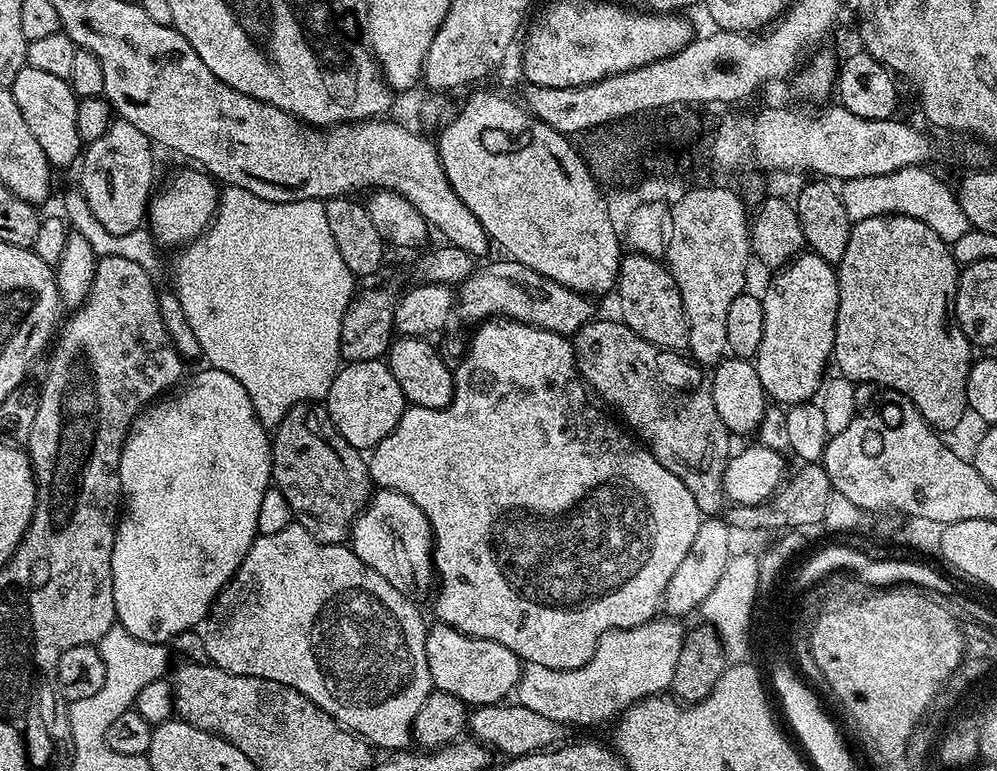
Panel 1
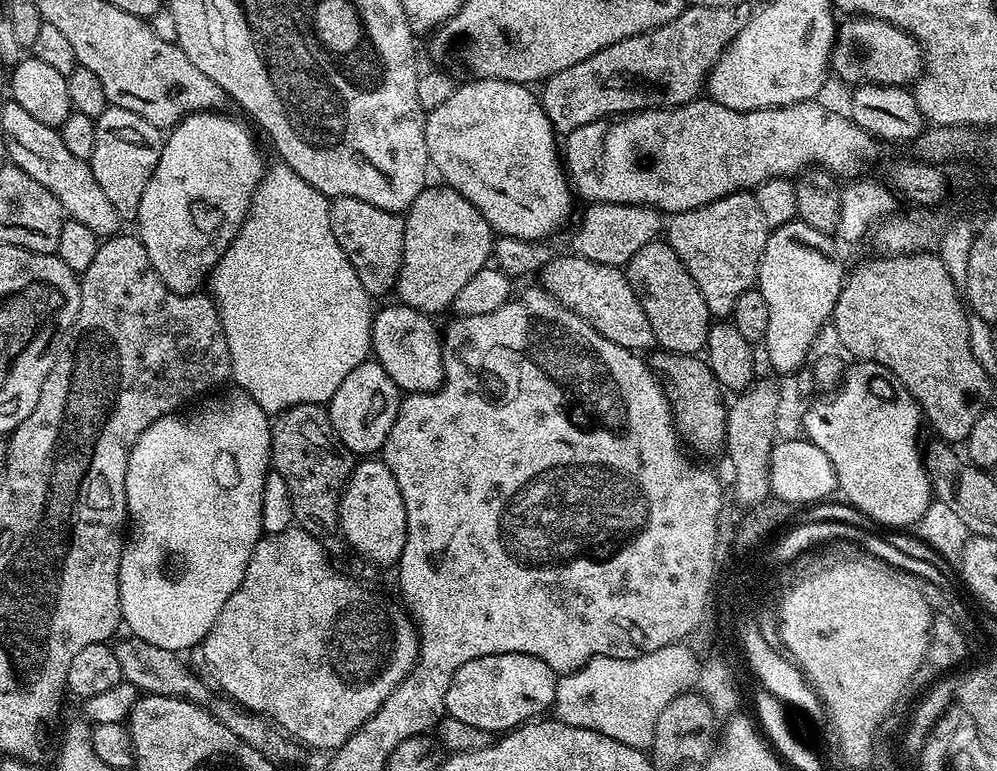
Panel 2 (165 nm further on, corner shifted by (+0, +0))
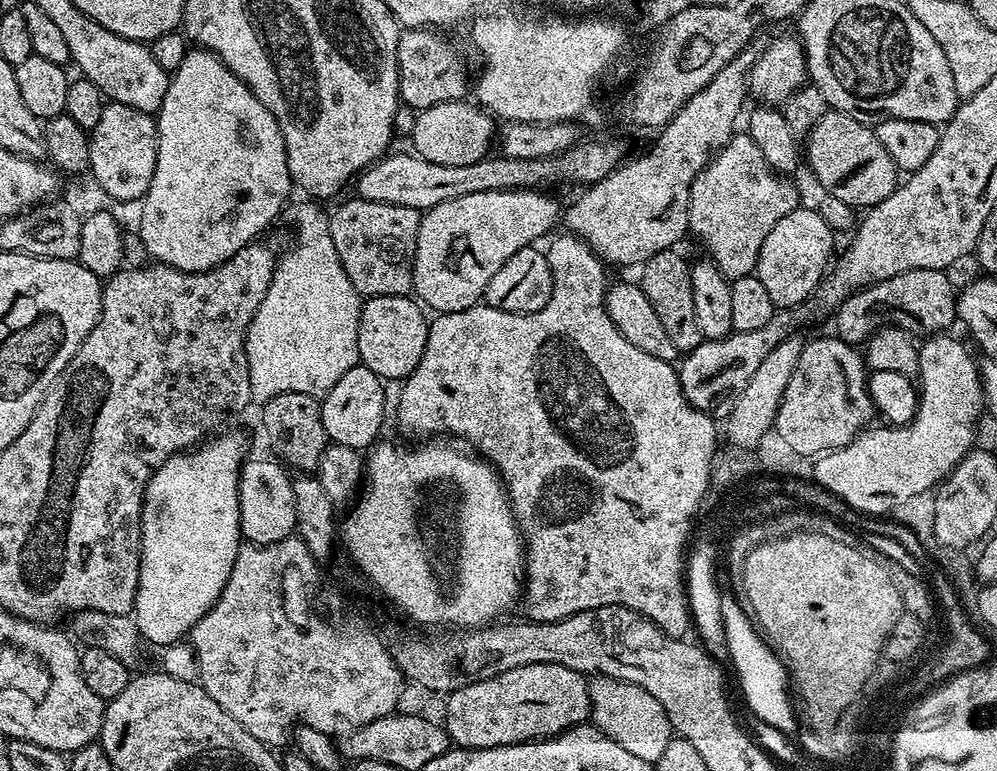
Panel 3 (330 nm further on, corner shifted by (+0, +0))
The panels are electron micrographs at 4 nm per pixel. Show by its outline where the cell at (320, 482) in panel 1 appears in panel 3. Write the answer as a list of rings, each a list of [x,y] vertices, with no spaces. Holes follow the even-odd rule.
[[[287,392],[270,398],[262,406],[264,432],[268,435],[269,446],[277,452],[275,455],[289,469],[296,468],[292,470],[300,474],[315,473],[316,468],[320,465],[324,447],[330,443],[326,430],[322,426],[320,405],[321,401],[315,396]]]

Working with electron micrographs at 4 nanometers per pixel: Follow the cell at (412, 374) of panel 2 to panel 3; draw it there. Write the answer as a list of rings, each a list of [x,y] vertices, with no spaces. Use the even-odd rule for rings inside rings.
[[[411,295],[367,297],[361,303],[358,322],[359,363],[385,382],[407,380],[422,362],[422,350],[426,350],[430,320],[424,314],[425,309]]]

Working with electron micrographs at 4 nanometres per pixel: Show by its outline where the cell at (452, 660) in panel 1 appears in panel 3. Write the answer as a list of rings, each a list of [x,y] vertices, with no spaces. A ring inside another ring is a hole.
[[[557,664],[518,666],[494,678],[479,680],[447,693],[443,728],[451,743],[458,748],[497,748],[511,744],[524,744],[528,740],[547,740],[567,728],[575,728],[589,719],[592,707],[588,693],[588,680],[581,673]]]

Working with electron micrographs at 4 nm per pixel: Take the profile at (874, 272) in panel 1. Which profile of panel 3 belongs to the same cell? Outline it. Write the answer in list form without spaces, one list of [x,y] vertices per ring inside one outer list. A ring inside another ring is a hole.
[[[906,270],[897,276],[879,280],[866,288],[853,291],[840,303],[834,313],[835,335],[853,346],[860,346],[873,333],[885,325],[903,326],[912,330],[917,324],[924,334],[940,334],[957,323],[957,289],[952,289],[952,280],[944,270]]]

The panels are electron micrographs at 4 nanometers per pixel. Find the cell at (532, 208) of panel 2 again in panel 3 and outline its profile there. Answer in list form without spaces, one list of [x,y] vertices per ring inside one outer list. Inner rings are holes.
[[[467,99],[442,102],[438,106],[423,109],[417,115],[413,132],[410,137],[411,147],[415,155],[426,158],[430,162],[438,162],[442,166],[466,166],[489,155],[494,144],[494,128],[492,132],[493,117],[483,108]]]

